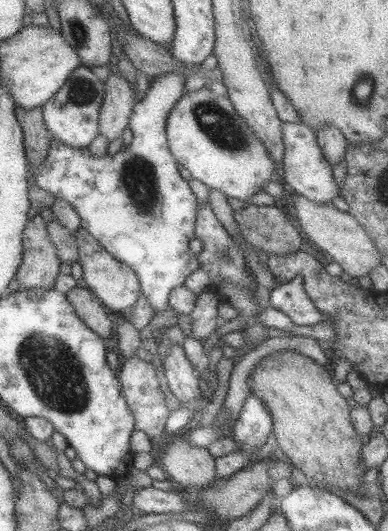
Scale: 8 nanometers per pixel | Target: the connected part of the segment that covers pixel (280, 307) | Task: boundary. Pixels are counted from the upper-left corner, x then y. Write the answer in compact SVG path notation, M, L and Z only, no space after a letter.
M297 275L285 284L276 284L269 293L268 307L285 314L294 325L312 326L329 320L315 309L315 304L306 295L302 278Z

